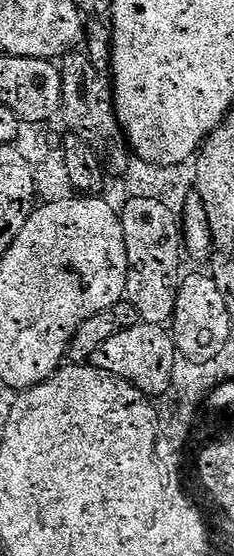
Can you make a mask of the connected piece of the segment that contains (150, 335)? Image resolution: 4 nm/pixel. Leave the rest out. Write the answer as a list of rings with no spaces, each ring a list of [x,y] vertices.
[[[140,323],[129,330],[121,330],[121,334],[113,334],[109,342],[93,350],[89,361],[91,367],[105,370],[125,382],[129,382],[145,395],[158,398],[170,386],[170,375],[177,353],[174,335],[164,325]]]

